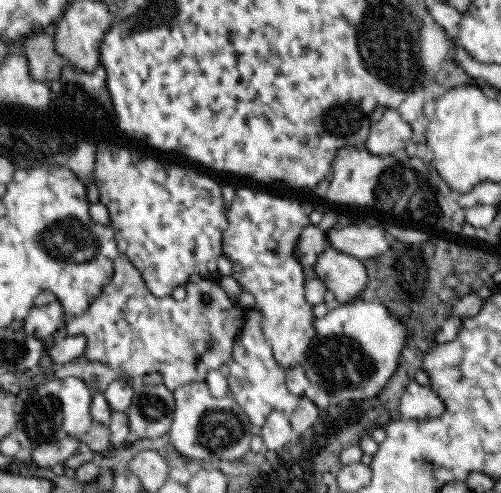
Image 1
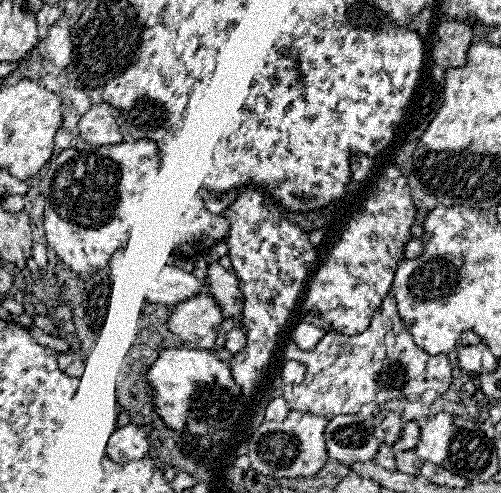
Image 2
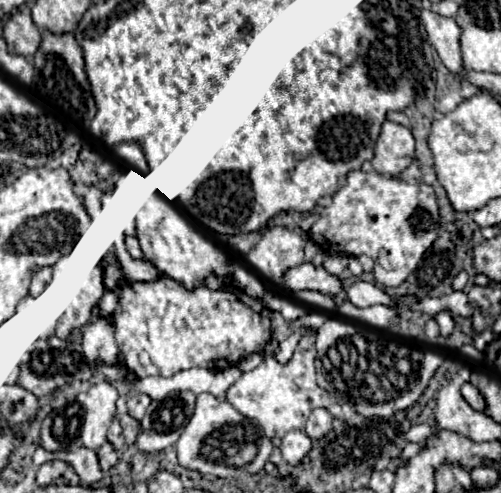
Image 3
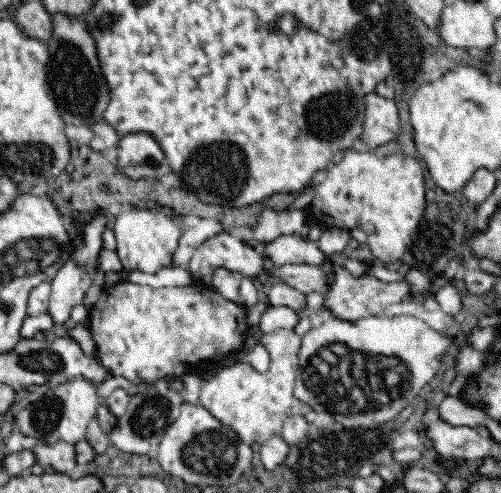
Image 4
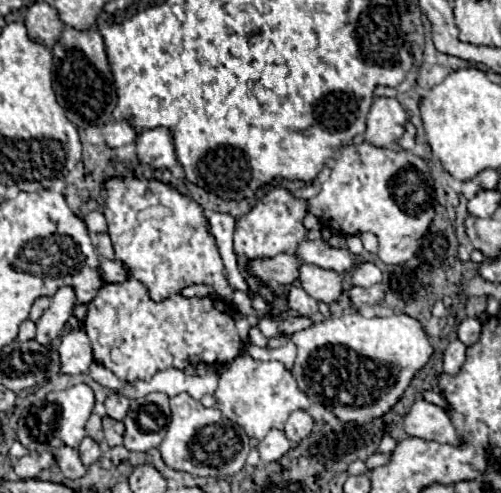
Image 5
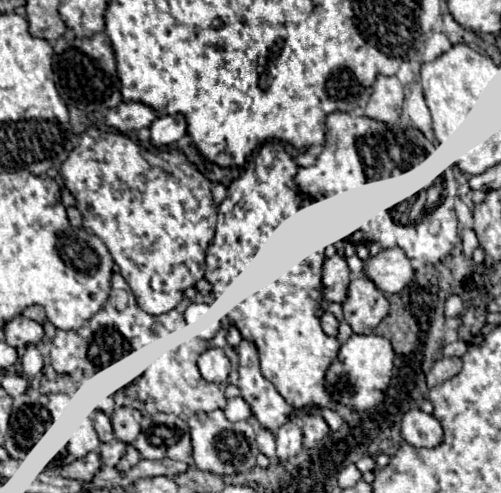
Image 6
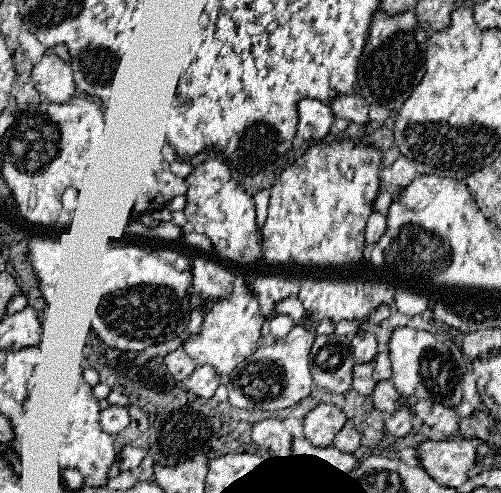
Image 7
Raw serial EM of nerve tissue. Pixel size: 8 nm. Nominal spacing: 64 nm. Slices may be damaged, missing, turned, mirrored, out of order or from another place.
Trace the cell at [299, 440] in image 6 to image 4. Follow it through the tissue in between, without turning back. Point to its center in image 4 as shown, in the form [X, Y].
[275, 451]

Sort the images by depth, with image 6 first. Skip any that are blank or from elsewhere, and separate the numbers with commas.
6, 2, 1, 7, 5, 3, 4

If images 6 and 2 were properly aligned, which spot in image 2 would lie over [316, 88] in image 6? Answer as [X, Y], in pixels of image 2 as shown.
[170, 115]

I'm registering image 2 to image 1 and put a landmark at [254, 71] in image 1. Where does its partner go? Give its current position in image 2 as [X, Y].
[273, 82]

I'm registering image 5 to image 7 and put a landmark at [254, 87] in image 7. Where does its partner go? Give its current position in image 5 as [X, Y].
[232, 117]

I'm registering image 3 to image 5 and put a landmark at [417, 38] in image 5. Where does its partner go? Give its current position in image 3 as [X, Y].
[429, 65]

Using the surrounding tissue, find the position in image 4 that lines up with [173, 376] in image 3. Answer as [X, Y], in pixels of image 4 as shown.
[149, 377]

